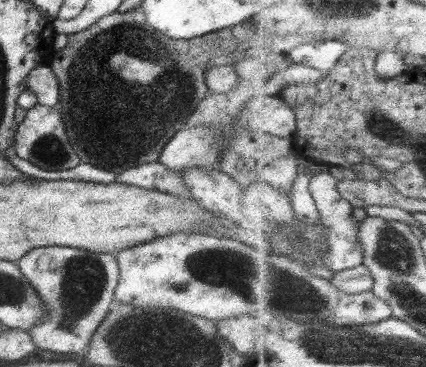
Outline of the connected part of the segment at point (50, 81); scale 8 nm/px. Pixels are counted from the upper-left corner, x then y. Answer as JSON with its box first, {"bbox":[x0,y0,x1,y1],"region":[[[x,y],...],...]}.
{"bbox":[26,63,59,107],"region":[[[47,63],[37,65],[26,78],[26,88],[35,93],[41,106],[55,107],[59,100],[58,80]]]}

